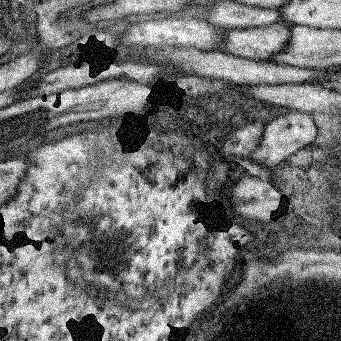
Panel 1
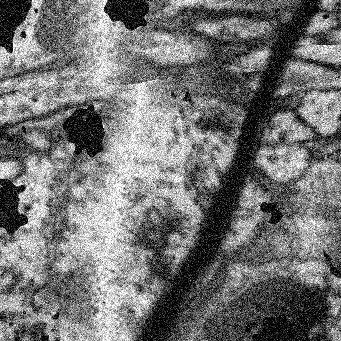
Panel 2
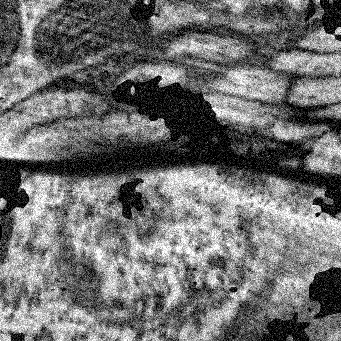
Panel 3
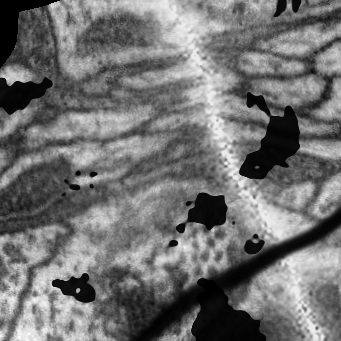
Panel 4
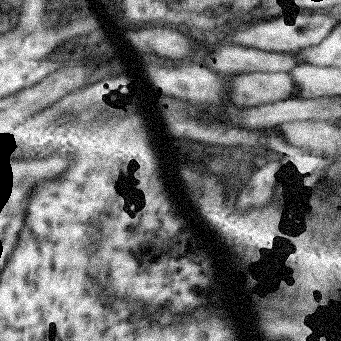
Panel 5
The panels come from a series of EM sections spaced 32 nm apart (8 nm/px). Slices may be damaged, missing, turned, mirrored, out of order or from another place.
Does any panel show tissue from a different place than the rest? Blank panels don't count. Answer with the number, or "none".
none

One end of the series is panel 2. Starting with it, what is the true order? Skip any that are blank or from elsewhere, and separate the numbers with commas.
2, 3, 5, 1, 4

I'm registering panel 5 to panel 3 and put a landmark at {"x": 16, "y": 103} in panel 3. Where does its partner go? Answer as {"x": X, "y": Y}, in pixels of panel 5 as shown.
{"x": 48, "y": 73}

